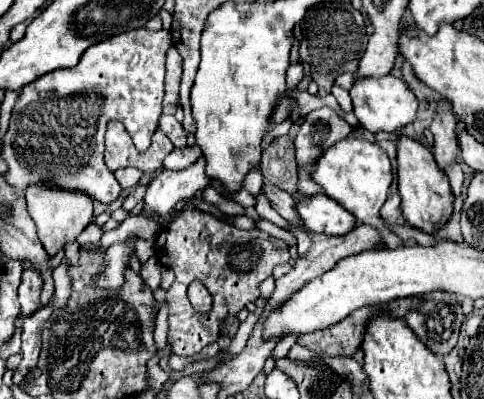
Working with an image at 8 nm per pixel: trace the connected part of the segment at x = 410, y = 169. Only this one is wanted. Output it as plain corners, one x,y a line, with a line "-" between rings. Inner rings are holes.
400,136
396,140
396,150
398,150
398,194
402,198
400,204
402,214
414,228
434,234
438,228
446,224
446,220
452,214
454,196
448,184
448,176
436,166
432,150
418,140
410,136

